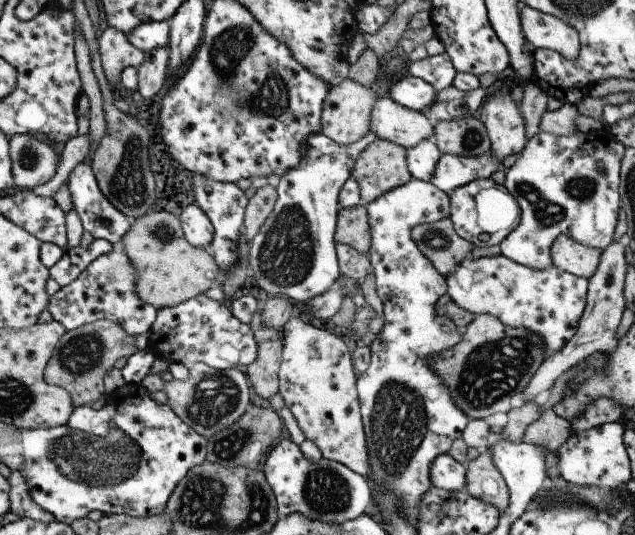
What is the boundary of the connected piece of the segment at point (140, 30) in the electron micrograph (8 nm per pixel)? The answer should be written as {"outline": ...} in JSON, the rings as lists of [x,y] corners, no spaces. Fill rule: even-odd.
{"outline":[[[167,20],[141,23],[126,35],[128,42],[144,54],[150,54],[155,49],[165,49],[169,45],[170,37],[170,26]]]}

